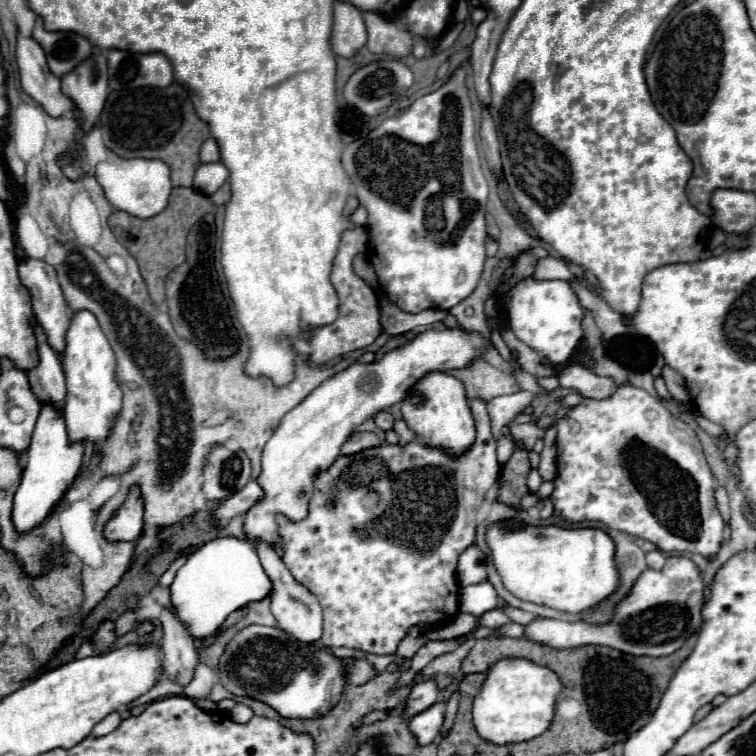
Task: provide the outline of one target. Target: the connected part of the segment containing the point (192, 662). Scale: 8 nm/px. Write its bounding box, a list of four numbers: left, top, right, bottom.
[160,608,198,684]

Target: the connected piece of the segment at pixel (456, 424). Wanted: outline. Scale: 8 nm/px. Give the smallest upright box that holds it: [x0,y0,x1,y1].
[402,372,476,454]

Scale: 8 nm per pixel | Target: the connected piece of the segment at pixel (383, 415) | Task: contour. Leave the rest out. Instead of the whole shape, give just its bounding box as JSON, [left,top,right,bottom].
[374,412,394,430]

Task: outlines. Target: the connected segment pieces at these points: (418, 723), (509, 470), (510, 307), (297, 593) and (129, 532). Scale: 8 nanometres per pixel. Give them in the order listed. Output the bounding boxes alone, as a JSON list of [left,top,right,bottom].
[[410,702,446,744],[498,448,530,510],[504,280,582,366],[258,544,322,644],[104,486,142,542]]

